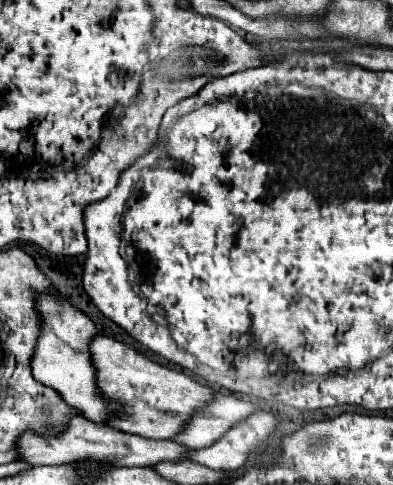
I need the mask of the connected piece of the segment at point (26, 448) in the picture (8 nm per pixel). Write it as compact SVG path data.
M75 418L71 420L71 426L67 432L59 434L59 436L41 436L41 434L33 434L33 432L25 432L19 438L17 444L19 454L23 456L23 462L29 462L33 466L41 466L41 464L69 464L69 462L79 462L79 460L99 460L99 462L107 462L113 466L151 466L157 462L175 462L175 460L183 460L187 456L187 448L181 444L175 444L173 440L149 440L137 434L129 434L129 432L121 432L113 426L105 426L105 424L95 424L87 418Z

